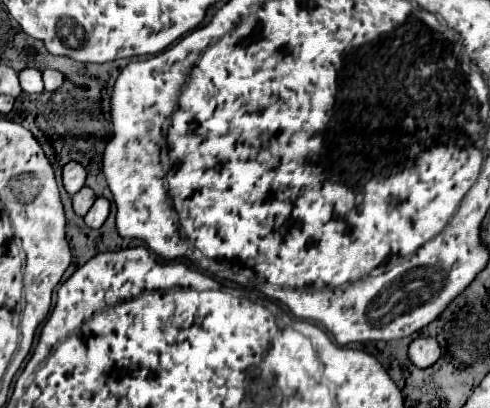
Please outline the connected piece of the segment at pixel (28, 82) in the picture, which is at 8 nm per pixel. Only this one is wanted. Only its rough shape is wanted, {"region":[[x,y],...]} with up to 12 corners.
{"region":[[25,68],[19,72],[23,92],[43,92],[41,70]]}

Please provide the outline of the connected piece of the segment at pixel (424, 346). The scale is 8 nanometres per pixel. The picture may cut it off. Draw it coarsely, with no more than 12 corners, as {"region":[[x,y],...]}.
{"region":[[423,336],[409,344],[409,360],[429,368],[441,358],[435,338]]}

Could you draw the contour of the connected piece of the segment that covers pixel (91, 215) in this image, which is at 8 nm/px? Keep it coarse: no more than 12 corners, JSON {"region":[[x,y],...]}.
{"region":[[99,196],[85,214],[89,228],[101,228],[109,216],[109,200]]}

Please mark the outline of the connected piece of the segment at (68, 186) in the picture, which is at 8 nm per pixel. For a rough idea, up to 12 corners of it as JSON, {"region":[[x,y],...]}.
{"region":[[79,162],[63,168],[63,186],[69,196],[85,186],[85,168]]}

